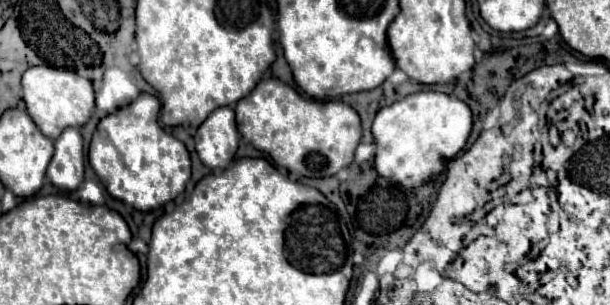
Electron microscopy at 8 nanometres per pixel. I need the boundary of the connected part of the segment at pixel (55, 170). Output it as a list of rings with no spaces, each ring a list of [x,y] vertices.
[[[70,128],[64,130],[60,134],[60,138],[56,138],[54,142],[54,156],[48,164],[48,172],[46,176],[50,178],[50,182],[62,190],[76,190],[82,180],[84,180],[84,142],[82,142],[82,134],[78,128]]]

